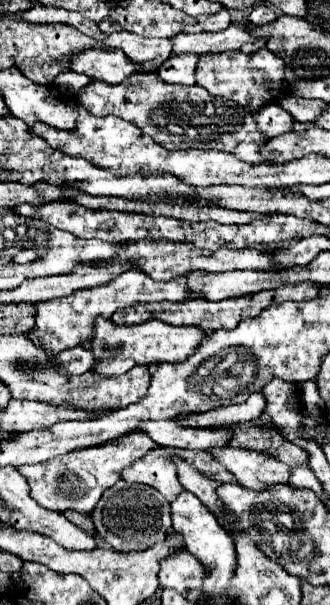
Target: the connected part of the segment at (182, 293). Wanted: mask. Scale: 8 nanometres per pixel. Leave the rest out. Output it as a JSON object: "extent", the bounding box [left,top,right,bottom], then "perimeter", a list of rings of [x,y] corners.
{"extent":[28,270,198,354],"perimeter":[[[126,270],[122,272],[116,280],[90,288],[90,290],[78,290],[70,296],[64,296],[62,300],[46,300],[46,302],[38,302],[36,308],[36,326],[34,330],[28,334],[36,346],[42,346],[46,350],[50,350],[52,354],[60,354],[68,348],[74,348],[86,340],[90,340],[90,336],[94,336],[94,320],[98,316],[102,318],[110,318],[116,310],[126,308],[130,304],[138,304],[138,302],[160,302],[160,300],[170,300],[170,302],[178,302],[178,300],[190,300],[190,298],[198,298],[198,294],[190,292],[186,278],[174,278],[168,282],[156,282],[150,276],[142,274],[140,270]]]}

